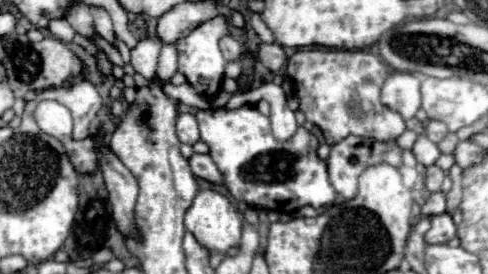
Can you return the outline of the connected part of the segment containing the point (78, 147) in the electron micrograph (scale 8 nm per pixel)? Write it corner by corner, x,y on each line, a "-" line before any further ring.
87,136
77,142
63,142
67,156
77,170
77,174
95,174
99,164
97,164
97,142
95,136

